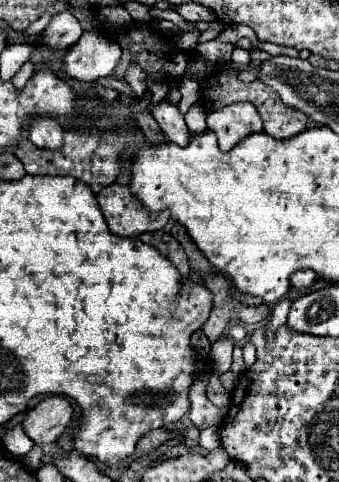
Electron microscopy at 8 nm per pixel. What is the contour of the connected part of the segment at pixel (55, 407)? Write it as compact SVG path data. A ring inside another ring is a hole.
M52 396L42 400L36 408L28 410L22 426L34 443L50 444L64 432L70 420L72 420L70 404L64 398Z

